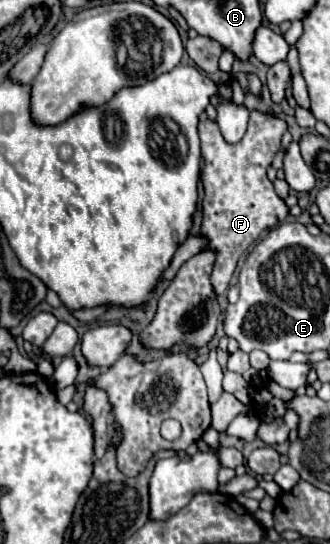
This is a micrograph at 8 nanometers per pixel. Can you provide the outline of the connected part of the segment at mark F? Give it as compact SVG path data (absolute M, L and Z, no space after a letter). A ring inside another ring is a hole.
M253 111L245 137L237 145L229 145L213 121L199 123L203 155L201 185L205 191L201 233L211 241L207 247L219 251L211 273L213 289L217 295L227 291L237 261L247 251L247 247L251 247L265 229L281 225L289 215L287 205L275 193L273 183L267 177L267 169L271 167L275 153L281 149L281 135L285 131L287 125L283 119Z

